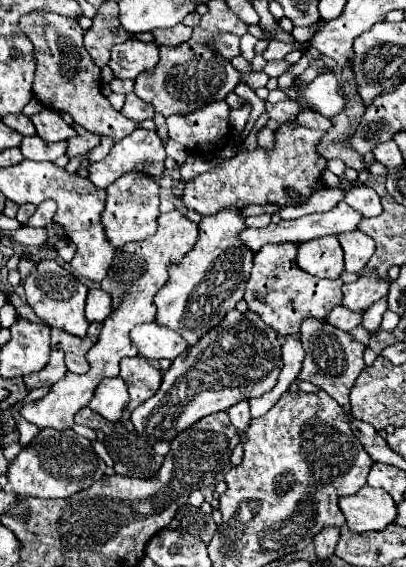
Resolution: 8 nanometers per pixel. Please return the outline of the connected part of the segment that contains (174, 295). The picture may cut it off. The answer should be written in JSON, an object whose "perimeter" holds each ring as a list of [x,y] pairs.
{"perimeter":[[[226,206],[212,216],[204,216],[198,226],[198,242],[182,262],[170,264],[170,280],[154,298],[158,326],[182,334],[188,346],[198,344],[198,338],[218,326],[218,322],[234,310],[236,302],[244,298],[246,282],[254,266],[254,252],[238,238],[238,234],[246,230],[244,220],[242,206]]]}

